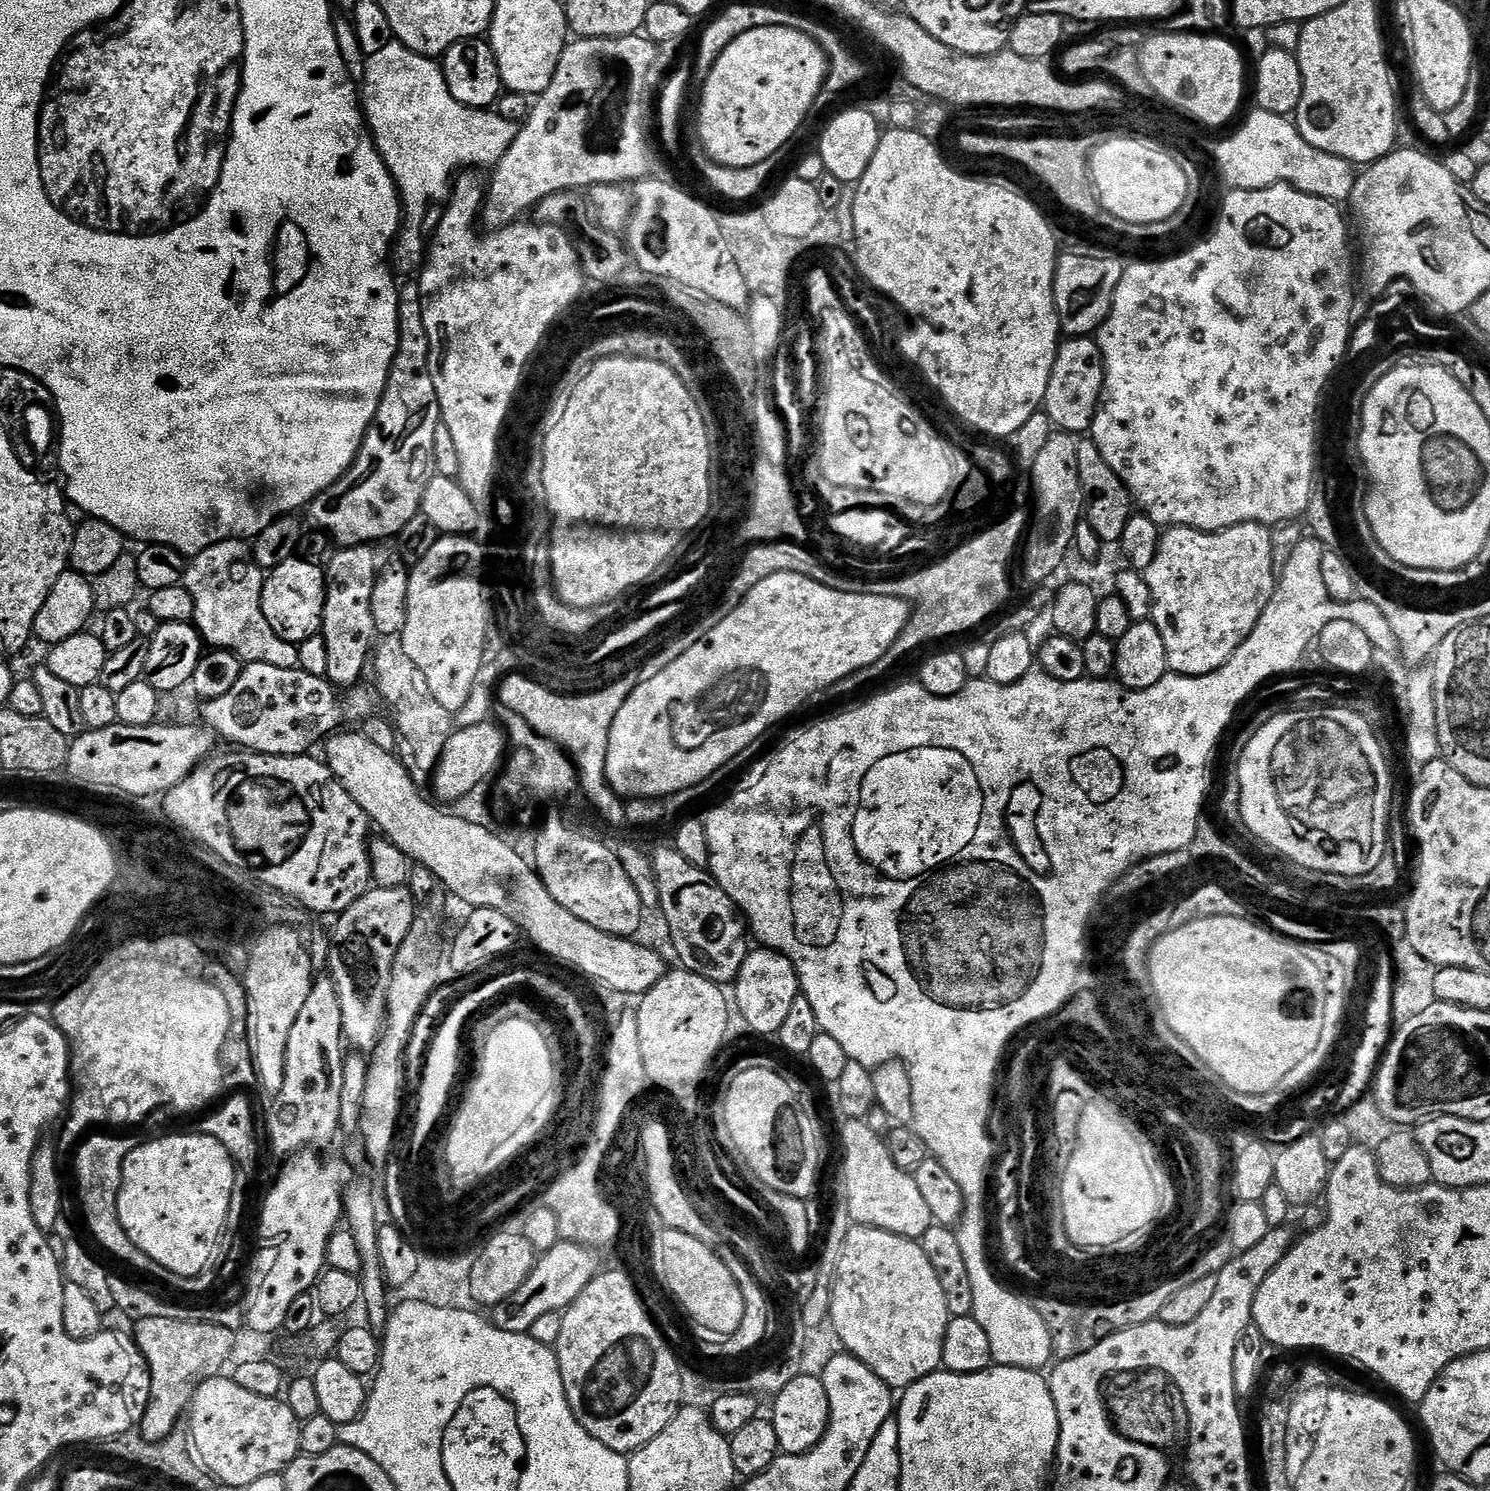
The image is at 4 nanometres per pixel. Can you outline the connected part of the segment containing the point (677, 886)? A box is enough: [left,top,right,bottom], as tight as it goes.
[651,846,750,986]

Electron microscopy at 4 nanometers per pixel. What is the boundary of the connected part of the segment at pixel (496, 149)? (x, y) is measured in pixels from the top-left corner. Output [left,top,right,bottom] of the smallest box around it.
[362,46,520,278]

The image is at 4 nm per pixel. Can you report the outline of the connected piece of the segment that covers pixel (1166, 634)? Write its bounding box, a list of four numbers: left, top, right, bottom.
[1146,522,1277,676]

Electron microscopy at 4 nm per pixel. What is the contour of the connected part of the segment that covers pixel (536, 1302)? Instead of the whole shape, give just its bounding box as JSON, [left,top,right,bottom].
[490,1242,598,1333]

